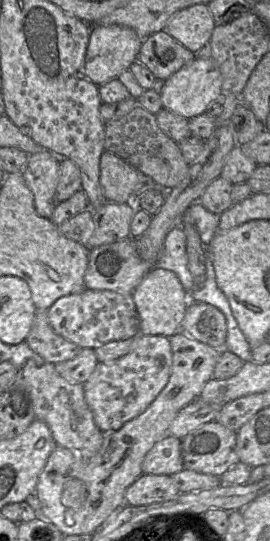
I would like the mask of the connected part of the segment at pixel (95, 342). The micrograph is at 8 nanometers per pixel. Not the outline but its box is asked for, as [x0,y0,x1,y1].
[48,289,140,349]

